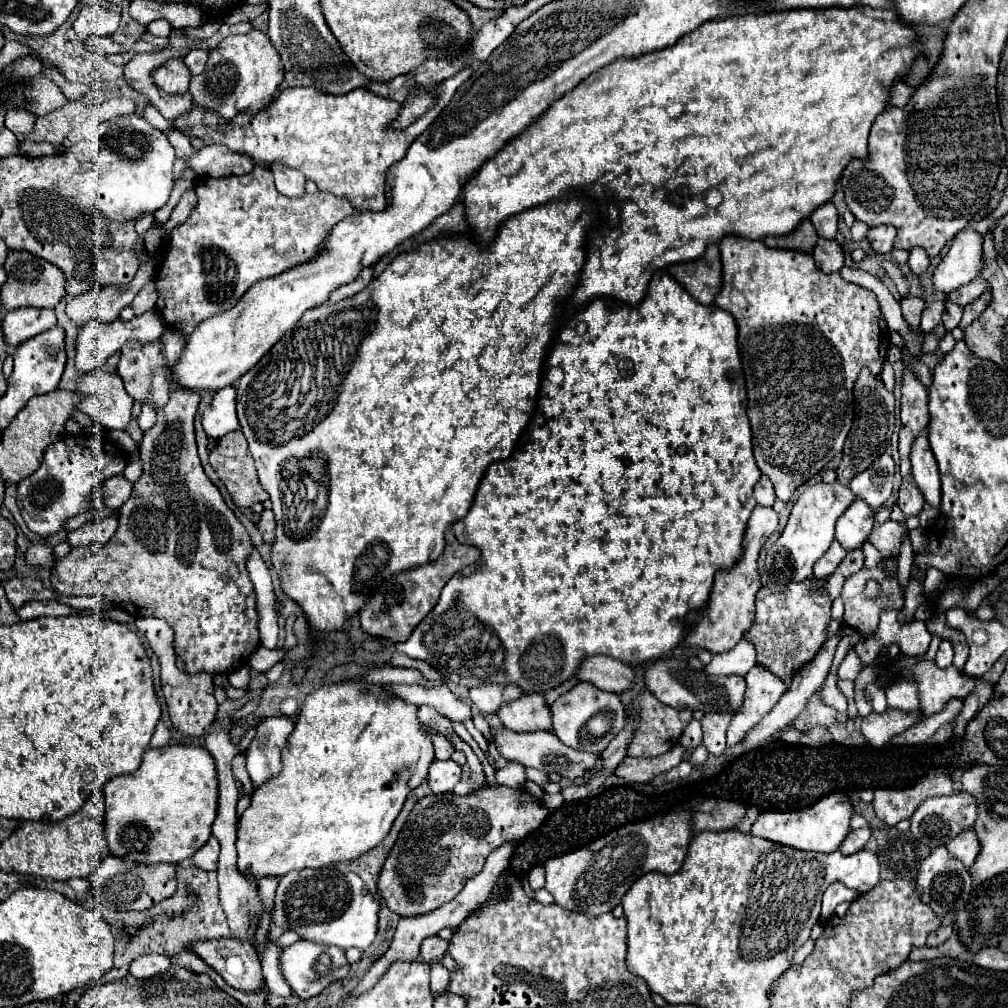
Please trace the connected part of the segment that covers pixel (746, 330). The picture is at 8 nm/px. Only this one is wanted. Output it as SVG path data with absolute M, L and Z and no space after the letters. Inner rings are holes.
M735 235L721 239L719 249L723 259L723 289L715 305L729 311L739 325L739 351L747 381L747 415L753 431L755 461L759 471L773 483L777 499L787 503L799 485L815 477L841 453L853 421L853 383L861 367L869 367L879 375L889 349L887 325L871 291L847 283L839 273L825 275L807 253L769 249L761 241Z

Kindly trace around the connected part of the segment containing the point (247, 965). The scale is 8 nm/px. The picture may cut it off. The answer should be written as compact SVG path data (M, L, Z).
M211 939L197 941L191 951L213 967L227 985L245 993L267 993L255 947L249 941Z

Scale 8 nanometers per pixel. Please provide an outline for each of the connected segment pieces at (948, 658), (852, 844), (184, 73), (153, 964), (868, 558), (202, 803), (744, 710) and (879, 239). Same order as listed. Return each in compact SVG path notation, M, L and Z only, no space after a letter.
M941 641L935 663L937 667L949 667L953 663L953 645L949 641Z
M861 827L861 829L853 829L849 831L849 835L845 837L845 841L841 843L841 853L843 855L853 855L857 851L863 849L863 845L869 841L871 837L871 829L869 827Z
M169 59L151 73L153 83L165 93L185 93L191 81L191 73L183 59Z
M143 953L137 959L133 959L129 973L137 979L149 979L153 975L161 975L161 971L167 971L171 965L169 957L157 955L157 953Z
M869 541L861 549L863 549L863 555L865 555L865 567L877 567L881 563L881 559L883 559L881 553Z
M169 745L161 749L147 749L143 763L135 773L109 779L105 783L107 813L105 835L109 851L117 857L139 863L179 863L191 857L211 837L211 825L217 817L219 781L213 755L199 745Z
M755 665L747 675L747 689L743 695L743 707L733 717L727 729L727 747L735 747L741 743L765 715L775 707L779 697L787 691L787 685L781 683L769 669Z
M879 225L879 227L871 227L867 231L867 241L871 243L873 251L877 251L877 253L889 253L893 249L893 239L895 239L893 225Z

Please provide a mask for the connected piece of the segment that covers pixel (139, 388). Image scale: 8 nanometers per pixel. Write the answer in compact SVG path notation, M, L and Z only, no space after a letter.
M129 341L125 343L125 347L121 349L121 361L117 365L117 373L121 375L127 393L139 401L141 405L149 403L155 411L163 409L165 403L169 401L169 381L165 379L165 357L161 353L163 341L151 341L151 343L137 343L137 341Z

